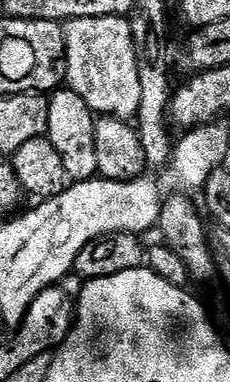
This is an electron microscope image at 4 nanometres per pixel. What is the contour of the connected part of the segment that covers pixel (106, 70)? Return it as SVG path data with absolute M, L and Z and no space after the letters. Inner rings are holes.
M126 17L114 18L73 18L66 23L65 33L67 35L67 76L66 81L70 89L78 92L94 110L96 115L110 116L131 120L136 117L141 108L141 50L135 47L135 34L127 23Z

